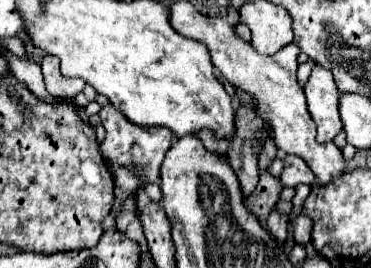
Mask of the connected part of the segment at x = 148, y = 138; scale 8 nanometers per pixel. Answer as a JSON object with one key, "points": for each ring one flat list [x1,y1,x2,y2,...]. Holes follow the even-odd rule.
{"points":[[111,104,101,108,99,116,101,116,101,124,107,130,107,136,101,144,101,154,111,160,113,170,115,170,117,190,115,190,113,214,117,214,119,202,129,200,139,186,149,184,149,182,155,182,155,184,159,182,159,168,161,168,163,158,165,158,165,152,169,150,169,146,173,142,173,132,165,126,137,126,137,124,131,124],[103,116,105,116,105,122,103,122]]}

